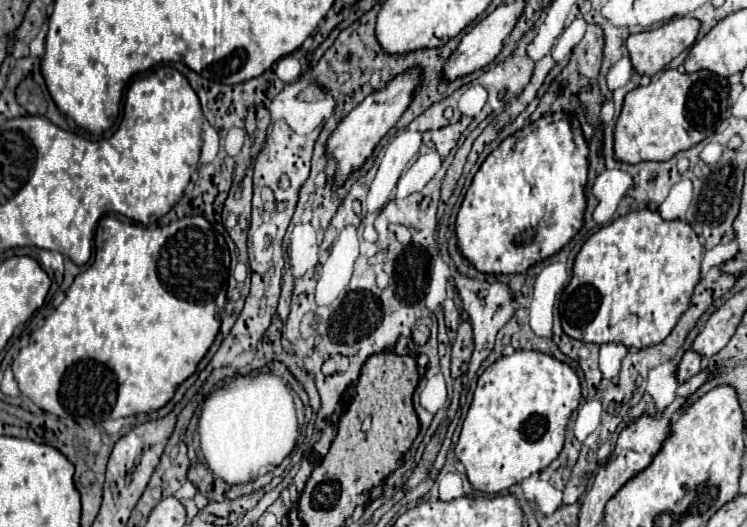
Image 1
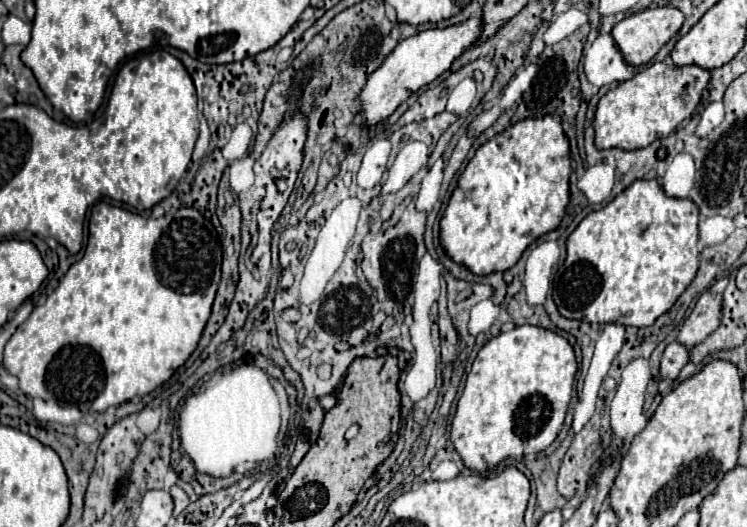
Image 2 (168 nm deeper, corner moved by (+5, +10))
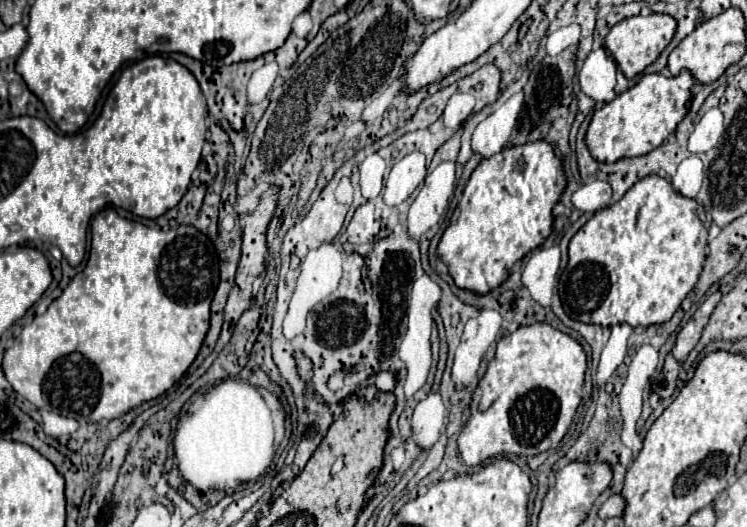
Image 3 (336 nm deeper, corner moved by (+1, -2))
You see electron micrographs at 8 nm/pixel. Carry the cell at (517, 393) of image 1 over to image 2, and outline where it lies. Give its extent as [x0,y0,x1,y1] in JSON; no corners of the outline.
[450,324,578,472]

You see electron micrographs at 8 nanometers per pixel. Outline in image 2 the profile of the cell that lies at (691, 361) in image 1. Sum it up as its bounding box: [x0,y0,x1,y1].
[660,342,688,380]

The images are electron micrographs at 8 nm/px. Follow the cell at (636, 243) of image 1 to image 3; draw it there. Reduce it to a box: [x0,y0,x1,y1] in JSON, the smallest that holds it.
[560,174,708,326]

